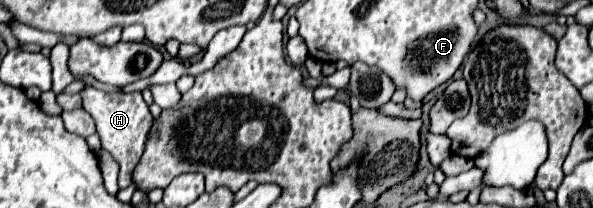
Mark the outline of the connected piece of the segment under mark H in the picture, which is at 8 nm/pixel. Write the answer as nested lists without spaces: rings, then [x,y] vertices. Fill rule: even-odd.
[[[86,86],[82,92],[82,108],[94,118],[98,136],[102,140],[102,148],[114,156],[114,160],[120,164],[120,176],[118,176],[118,186],[128,188],[132,184],[132,172],[138,166],[148,134],[152,130],[154,118],[148,110],[148,104],[142,98],[142,92],[132,92],[132,94],[104,94],[98,92],[92,86]]]

